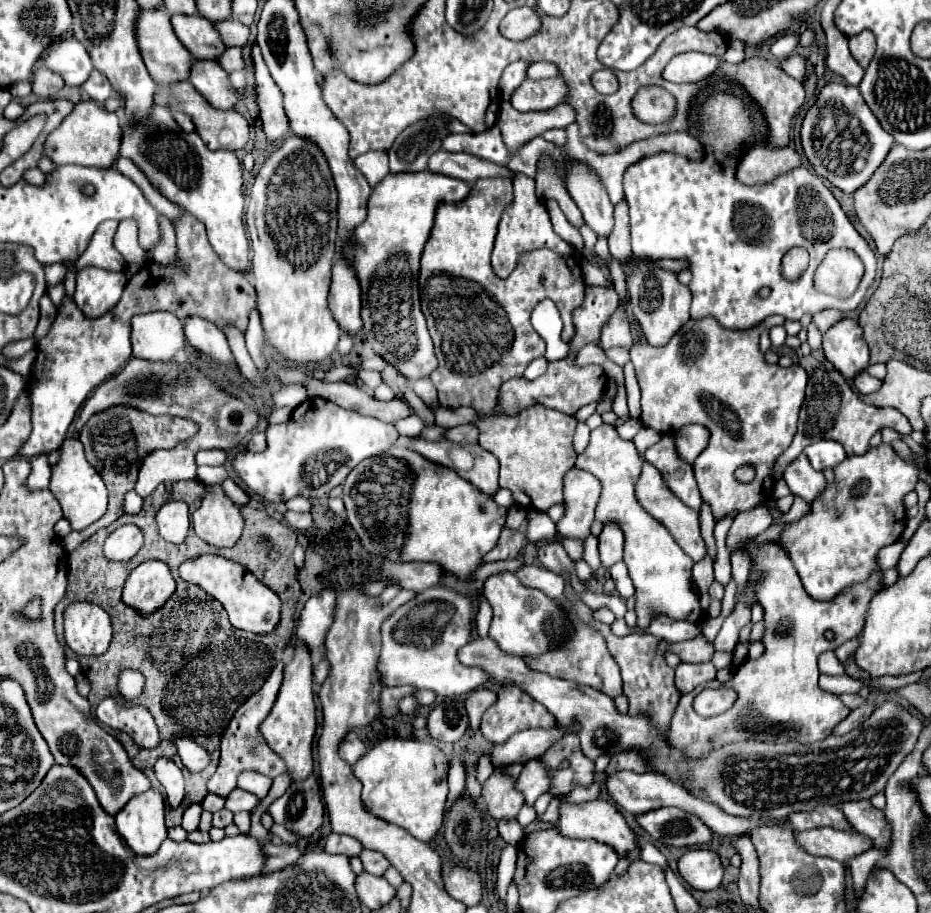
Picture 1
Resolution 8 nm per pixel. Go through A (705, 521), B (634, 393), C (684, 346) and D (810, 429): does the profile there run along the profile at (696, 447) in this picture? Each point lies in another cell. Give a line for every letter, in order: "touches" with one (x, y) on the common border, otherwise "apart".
A: apart
B: apart
C: touches (707, 440)
D: apart

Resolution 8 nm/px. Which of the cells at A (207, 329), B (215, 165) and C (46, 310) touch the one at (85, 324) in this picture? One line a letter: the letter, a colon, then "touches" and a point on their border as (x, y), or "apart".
A: touches (205, 318)
B: touches (211, 244)
C: touches (49, 326)

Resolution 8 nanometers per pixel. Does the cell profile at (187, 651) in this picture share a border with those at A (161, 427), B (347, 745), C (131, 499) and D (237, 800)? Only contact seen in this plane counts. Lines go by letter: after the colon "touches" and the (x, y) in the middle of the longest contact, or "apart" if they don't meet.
A: touches (77, 548)
B: apart
C: touches (140, 511)
D: apart

